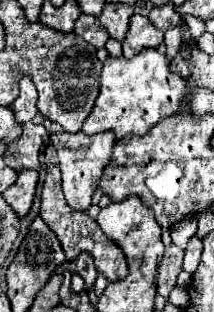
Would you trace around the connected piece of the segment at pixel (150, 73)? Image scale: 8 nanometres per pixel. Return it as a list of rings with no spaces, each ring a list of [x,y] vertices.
[[[141,50],[137,58],[109,56],[103,64],[99,96],[81,130],[85,134],[113,130],[117,140],[125,136],[143,136],[161,118],[179,112],[179,104],[185,100],[185,80],[171,72],[169,64],[169,58],[161,50]]]

